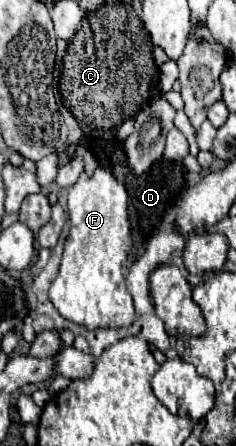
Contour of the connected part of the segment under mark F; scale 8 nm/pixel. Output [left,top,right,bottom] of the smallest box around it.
[50,168,134,330]

